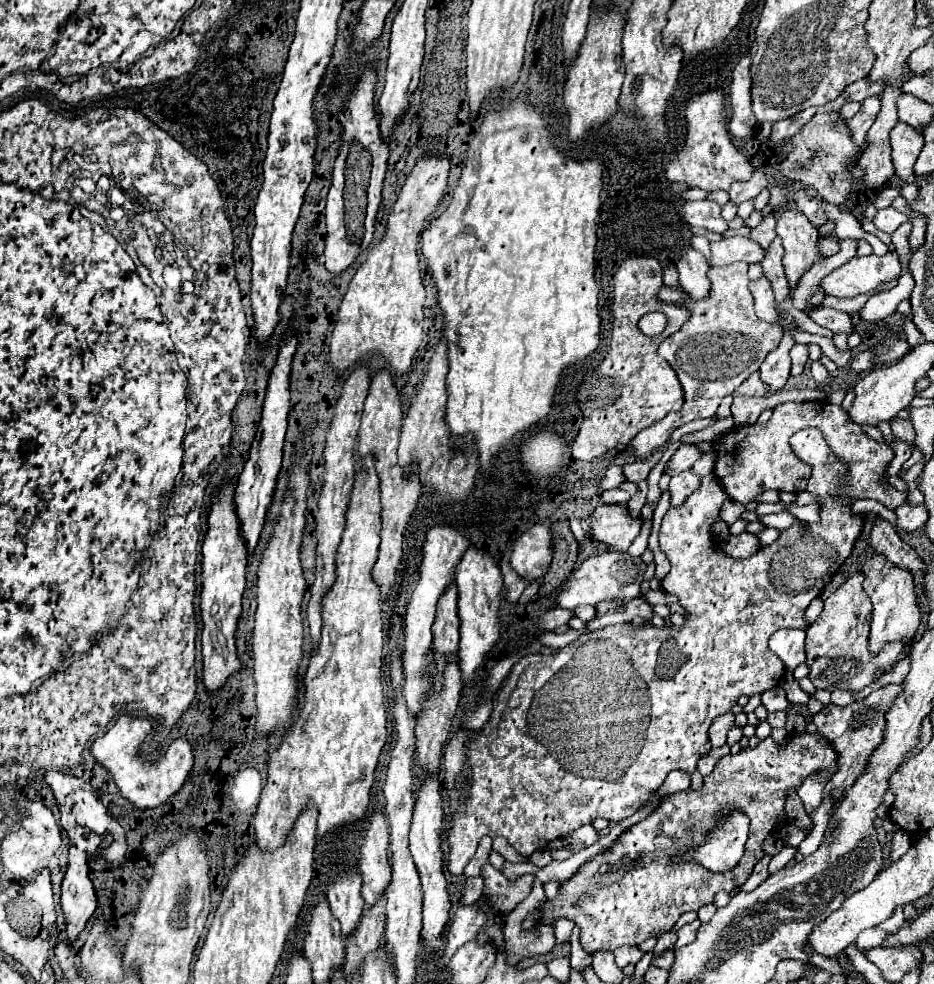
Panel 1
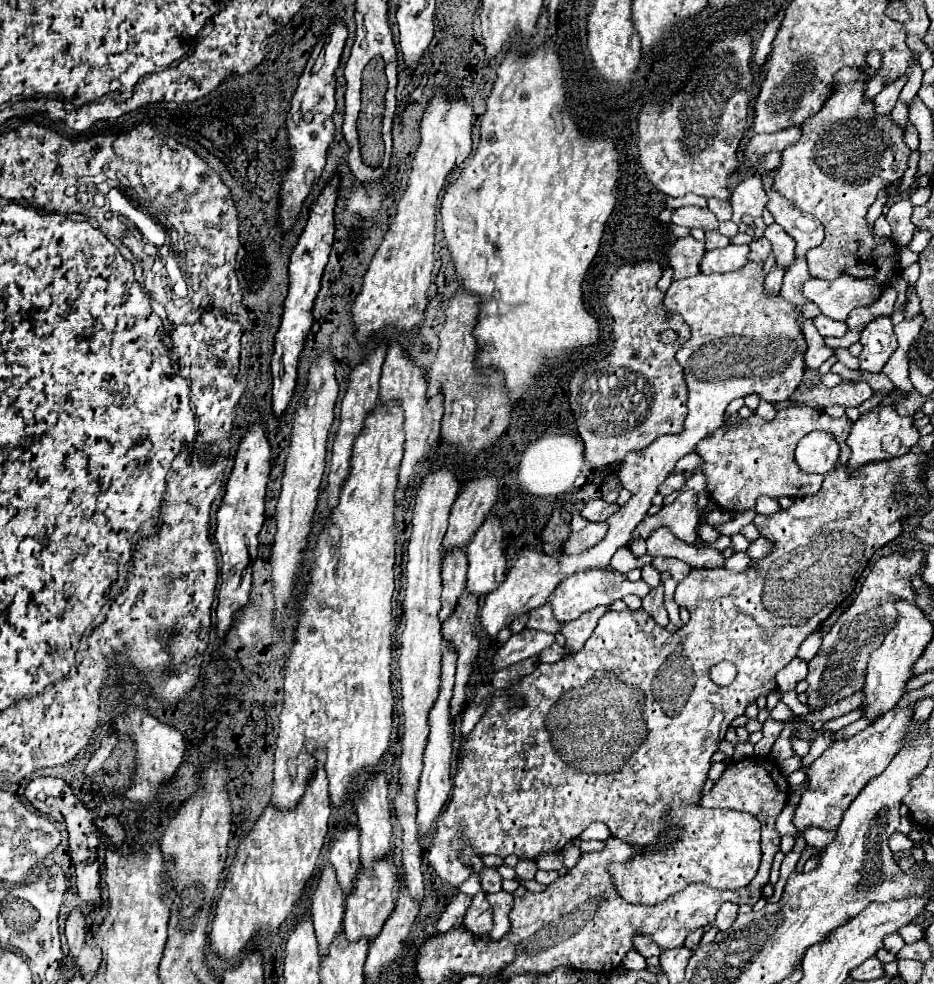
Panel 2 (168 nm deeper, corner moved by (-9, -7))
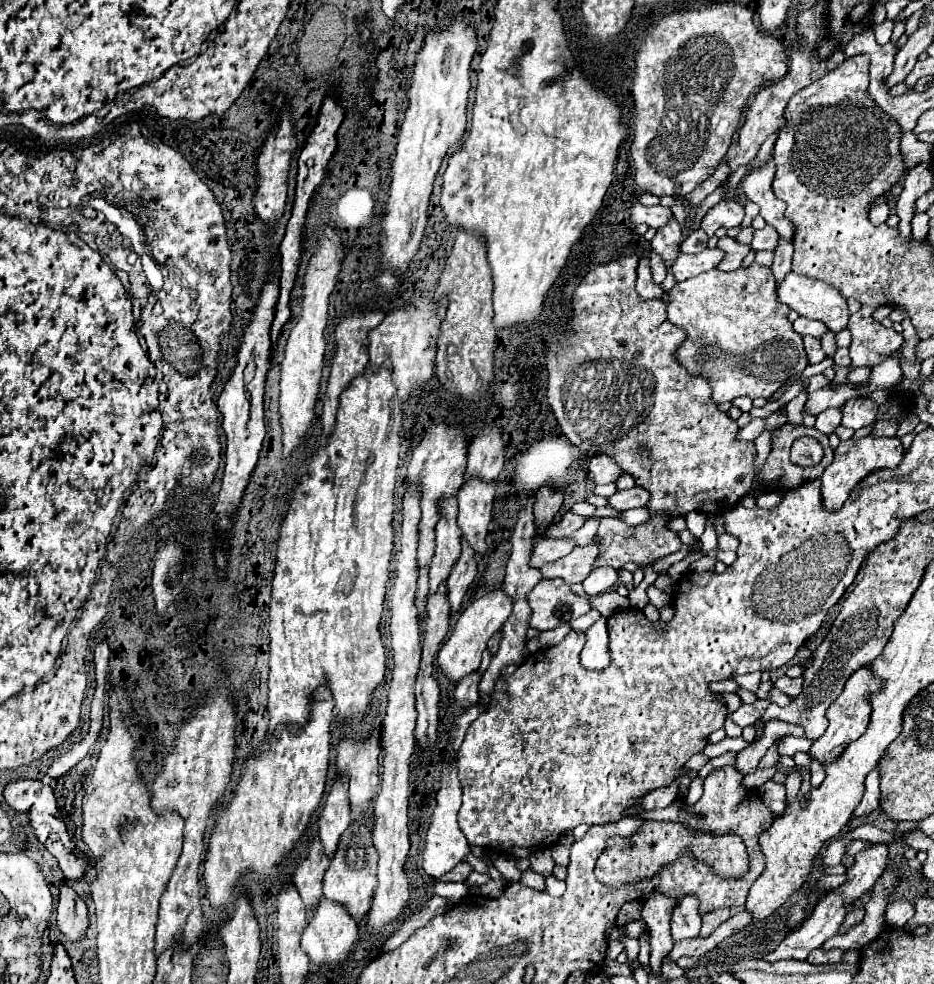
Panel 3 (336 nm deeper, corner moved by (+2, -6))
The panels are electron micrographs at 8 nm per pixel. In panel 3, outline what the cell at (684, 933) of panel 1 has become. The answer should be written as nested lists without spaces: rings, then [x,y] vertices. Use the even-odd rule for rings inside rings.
[[[685,897],[673,911],[671,917],[671,935],[675,941],[697,937],[701,929],[701,915],[697,913],[697,899]]]

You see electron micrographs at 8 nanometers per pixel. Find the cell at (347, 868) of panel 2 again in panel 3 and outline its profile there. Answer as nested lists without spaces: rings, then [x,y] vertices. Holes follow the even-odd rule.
[[[345,779],[335,781],[331,793],[327,795],[325,807],[319,819],[319,837],[327,857],[333,857],[341,839],[341,833],[351,825],[351,809],[345,797]]]

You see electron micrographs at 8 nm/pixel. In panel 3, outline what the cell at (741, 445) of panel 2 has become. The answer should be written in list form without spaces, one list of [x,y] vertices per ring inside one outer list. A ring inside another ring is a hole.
[[[633,255],[591,269],[575,289],[571,321],[575,333],[559,339],[559,343],[553,345],[547,353],[547,399],[565,437],[583,453],[605,453],[615,459],[623,471],[631,473],[637,485],[645,487],[651,493],[651,499],[647,503],[651,515],[667,513],[675,517],[689,511],[721,515],[753,491],[753,481],[757,481],[759,489],[785,493],[789,489],[797,489],[803,483],[819,479],[823,469],[833,461],[833,449],[825,433],[819,433],[815,427],[807,425],[785,423],[773,429],[771,451],[765,459],[765,465],[759,471],[753,469],[753,463],[757,459],[755,441],[741,441],[737,437],[737,421],[727,413],[721,413],[713,401],[709,401],[711,389],[707,381],[685,373],[679,361],[675,361],[675,349],[685,339],[685,331],[667,319],[665,303],[661,299],[643,299],[637,295],[637,265],[639,257]],[[589,393],[593,393],[593,415],[589,411]],[[803,435],[821,441],[825,451],[821,463],[811,469],[801,469],[789,461],[791,443]]]

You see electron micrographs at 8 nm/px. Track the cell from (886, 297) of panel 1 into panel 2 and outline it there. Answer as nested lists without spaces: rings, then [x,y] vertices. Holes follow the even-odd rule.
[[[886,316],[872,320],[864,328],[862,338],[860,338],[862,352],[858,356],[862,372],[872,372],[872,374],[882,372],[884,364],[898,348],[898,340],[896,340],[892,328],[894,326],[892,326],[890,318],[886,318]]]

